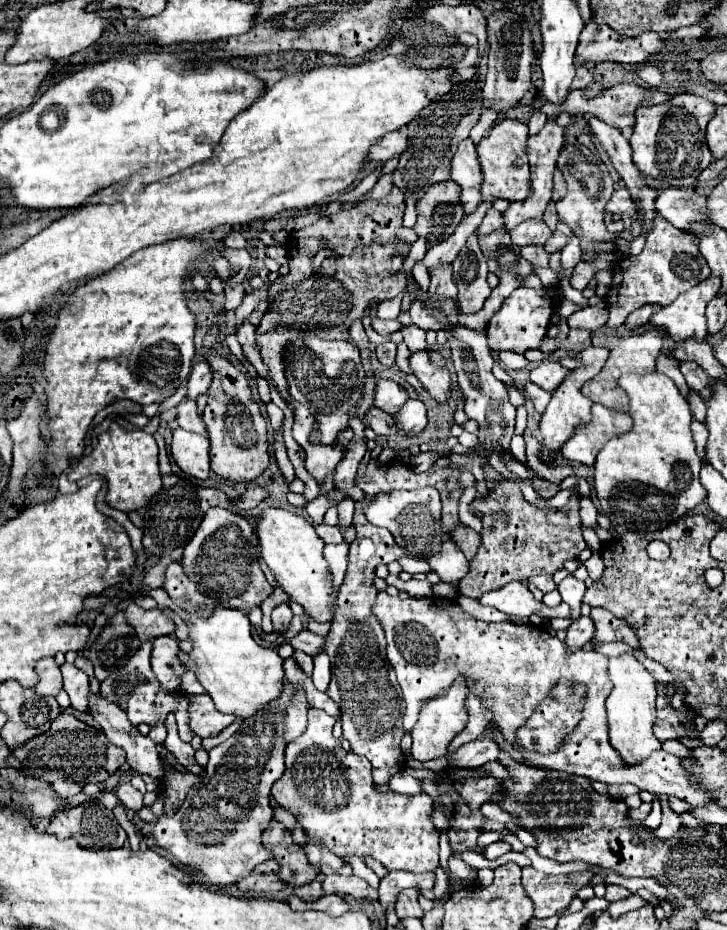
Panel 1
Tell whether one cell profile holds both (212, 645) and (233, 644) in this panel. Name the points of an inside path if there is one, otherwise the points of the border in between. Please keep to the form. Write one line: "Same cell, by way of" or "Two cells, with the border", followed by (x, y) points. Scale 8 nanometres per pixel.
Same cell, by way of (222, 649)

